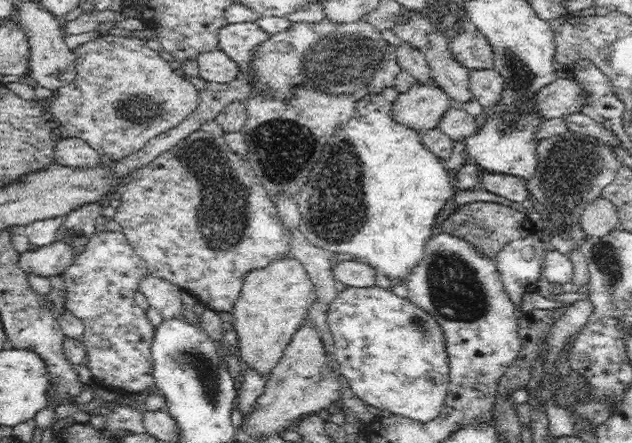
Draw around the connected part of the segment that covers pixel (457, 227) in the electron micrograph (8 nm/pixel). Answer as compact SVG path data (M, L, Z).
M473 202L457 206L457 209L441 225L441 230L453 234L472 246L484 256L494 259L509 242L535 235L540 225L532 222L525 212L495 202Z

